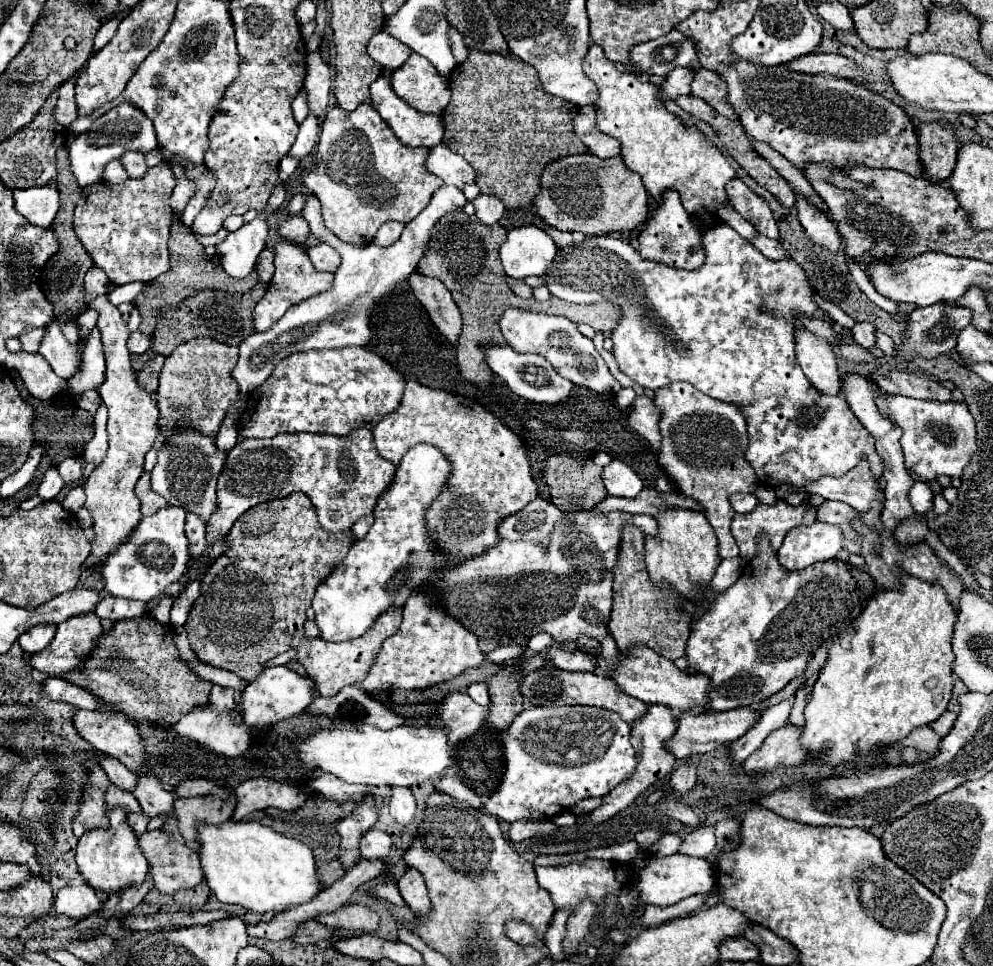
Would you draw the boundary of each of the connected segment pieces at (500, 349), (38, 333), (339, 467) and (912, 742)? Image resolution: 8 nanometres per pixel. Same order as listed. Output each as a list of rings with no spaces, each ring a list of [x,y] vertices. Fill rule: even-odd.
[[[507,342],[489,346],[485,352],[485,360],[487,360],[489,368],[507,384],[507,388],[525,400],[539,402],[539,404],[559,404],[573,390],[573,384],[569,380],[565,380],[561,374],[557,374],[555,368],[543,356],[519,354]]]
[[[27,328],[27,330],[23,330],[23,334],[19,336],[21,348],[25,352],[37,352],[39,344],[43,340],[43,334],[45,334],[45,328]]]
[[[357,428],[349,436],[331,434],[279,434],[267,440],[241,440],[229,452],[219,476],[219,510],[207,526],[207,542],[217,542],[231,530],[235,520],[251,506],[303,492],[317,508],[325,530],[341,532],[373,512],[379,494],[391,484],[395,466],[383,460],[373,444],[371,430]]]
[[[921,726],[919,730],[913,730],[907,738],[903,738],[899,744],[901,746],[913,746],[913,748],[929,752],[933,756],[939,750],[939,740],[941,738],[929,726]]]

